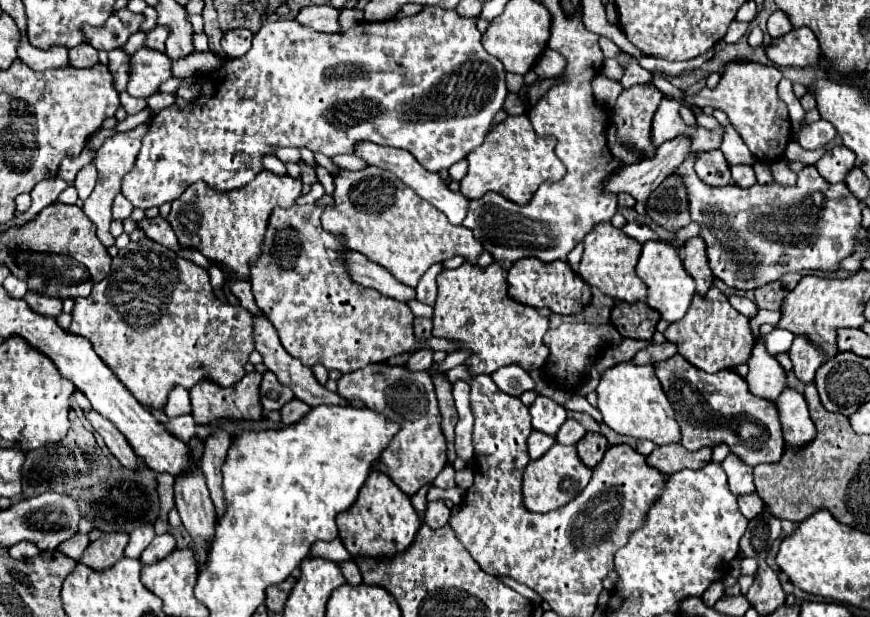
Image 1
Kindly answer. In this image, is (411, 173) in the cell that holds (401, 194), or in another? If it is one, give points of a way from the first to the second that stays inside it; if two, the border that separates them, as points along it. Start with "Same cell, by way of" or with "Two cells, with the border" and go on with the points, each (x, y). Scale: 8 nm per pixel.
Two cells, with the border (368, 166), (380, 167), (395, 174), (405, 185), (413, 189), (421, 199), (432, 203), (441, 213), (444, 213), (454, 226), (462, 226)

